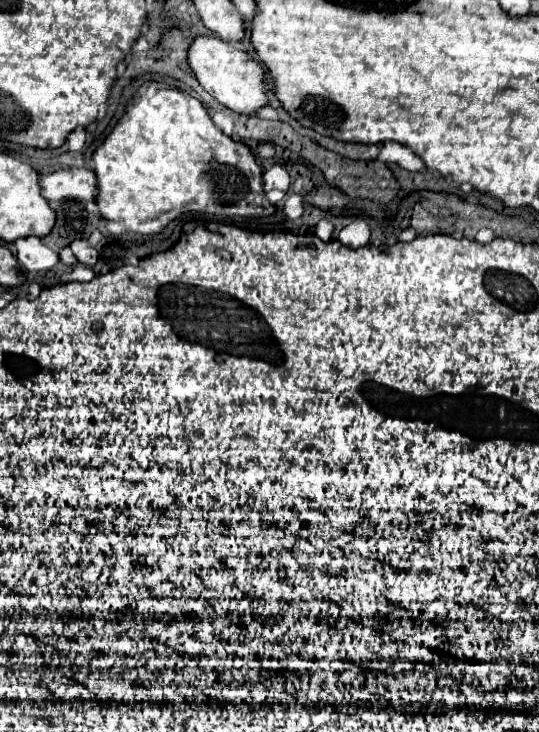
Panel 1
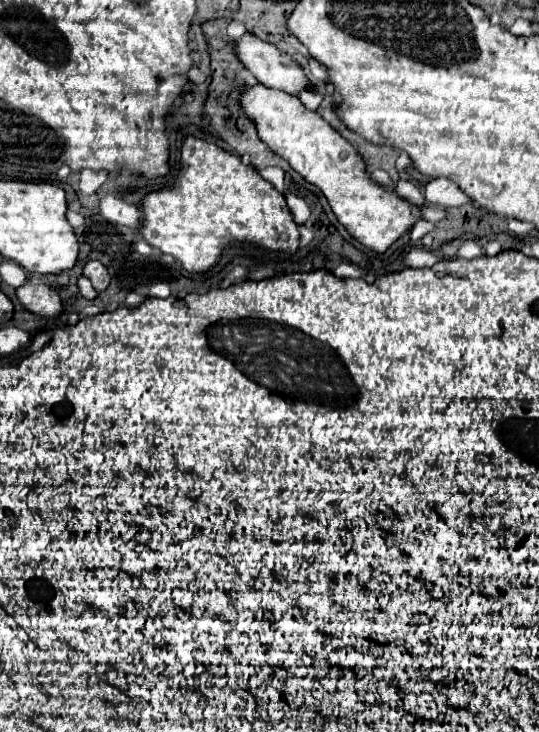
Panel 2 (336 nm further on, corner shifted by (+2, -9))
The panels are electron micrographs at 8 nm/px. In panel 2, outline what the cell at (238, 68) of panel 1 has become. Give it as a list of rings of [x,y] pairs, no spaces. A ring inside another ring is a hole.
[[[262,84],[244,86],[240,94],[240,108],[254,122],[258,138],[274,154],[282,156],[302,178],[324,192],[336,218],[364,246],[384,252],[420,220],[420,214],[412,216],[408,202],[372,182],[356,150],[336,130],[332,130],[326,120],[322,120],[316,112],[310,112],[296,96]]]

